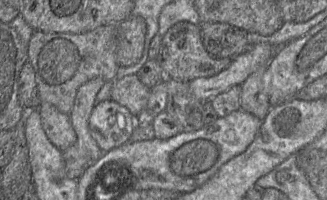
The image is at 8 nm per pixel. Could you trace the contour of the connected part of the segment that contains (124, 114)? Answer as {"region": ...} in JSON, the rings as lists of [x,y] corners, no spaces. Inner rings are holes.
{"region":[[[112,99],[94,105],[88,125],[103,153],[129,142],[137,126],[136,117]]]}

